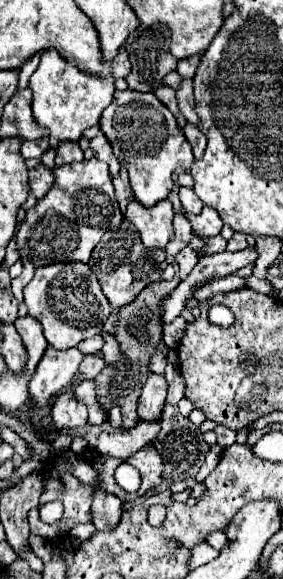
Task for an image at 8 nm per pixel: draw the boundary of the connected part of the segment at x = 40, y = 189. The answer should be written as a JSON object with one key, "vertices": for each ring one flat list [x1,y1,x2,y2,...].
{"vertices":[[41,164,41,166,33,168,33,170,29,170,29,192,37,200,41,200,51,186,53,186,53,172,49,168,45,168]]}

